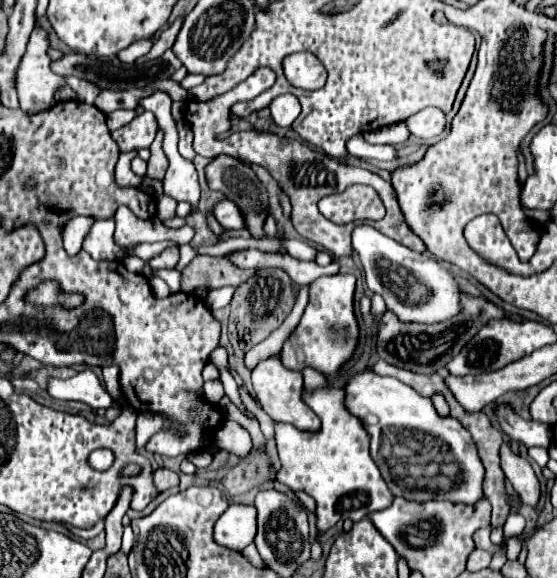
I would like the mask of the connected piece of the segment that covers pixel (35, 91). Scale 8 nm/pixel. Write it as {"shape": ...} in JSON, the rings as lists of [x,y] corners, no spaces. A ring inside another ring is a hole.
{"shape":[[[36,25],[16,73],[20,109],[26,109],[28,113],[44,111],[56,105],[54,95],[66,85],[66,79],[50,69],[52,59],[48,57],[48,49],[50,41],[46,29],[42,25]]]}

